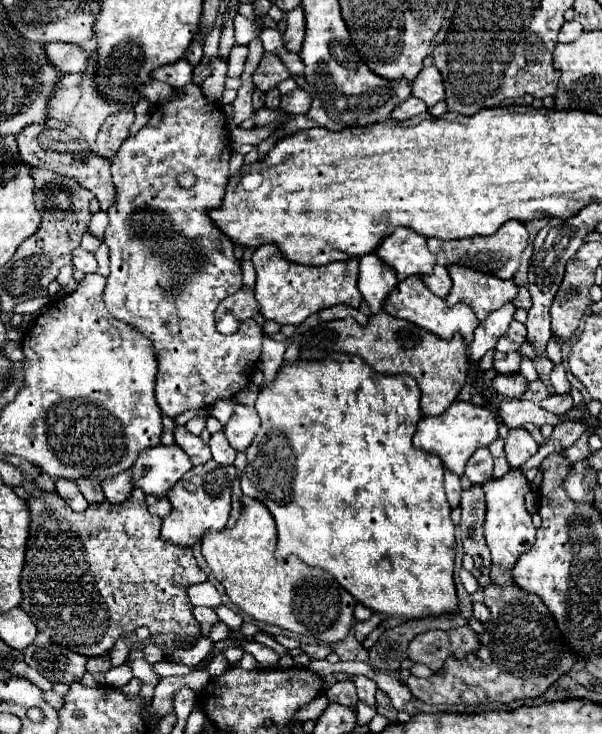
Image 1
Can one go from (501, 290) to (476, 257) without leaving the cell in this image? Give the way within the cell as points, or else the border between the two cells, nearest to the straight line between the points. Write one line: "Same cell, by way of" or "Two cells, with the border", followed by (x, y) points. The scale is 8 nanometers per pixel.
Two cells, with the border (447, 268), (452, 265), (459, 265), (469, 267), (480, 273), (499, 277), (500, 279), (513, 279)

